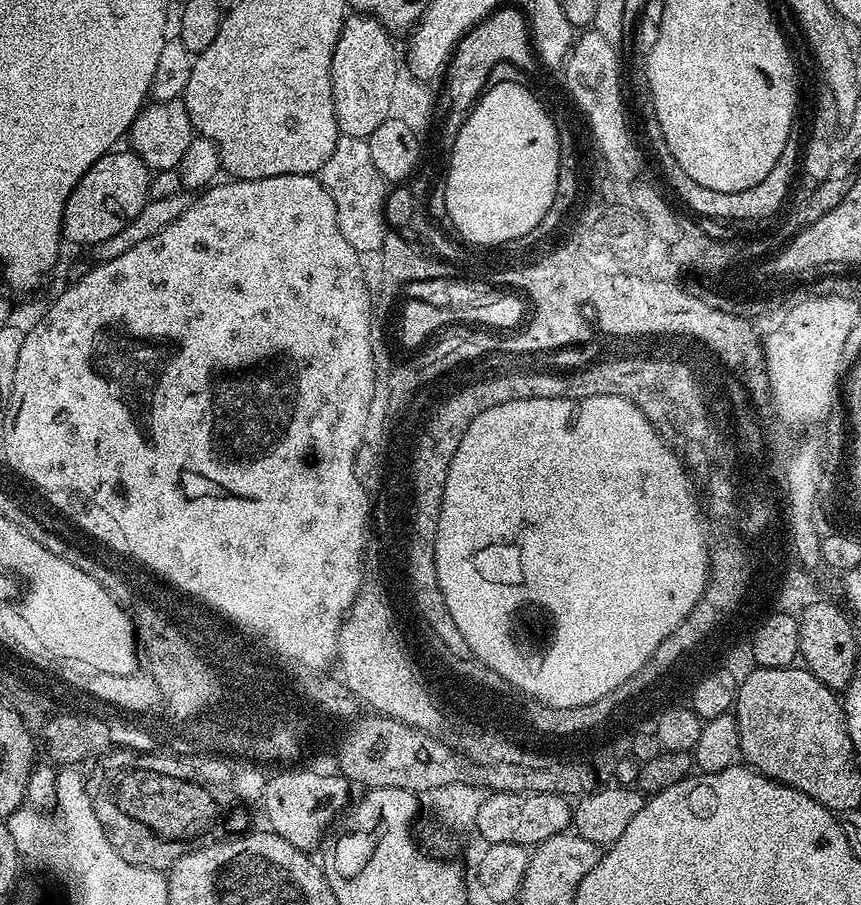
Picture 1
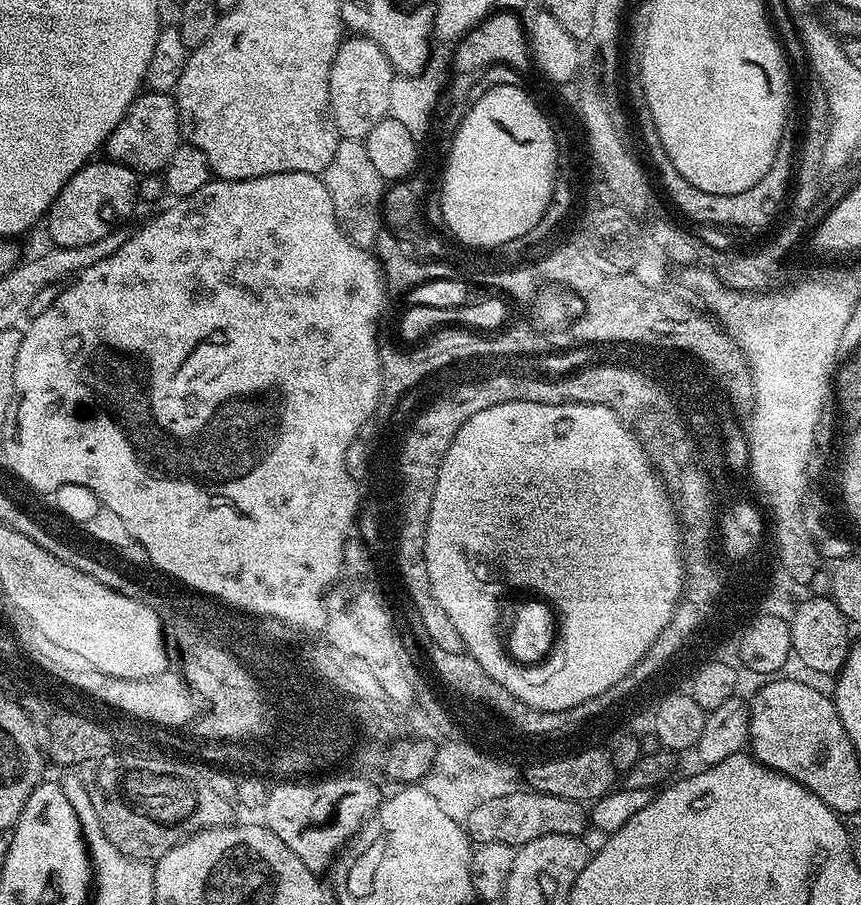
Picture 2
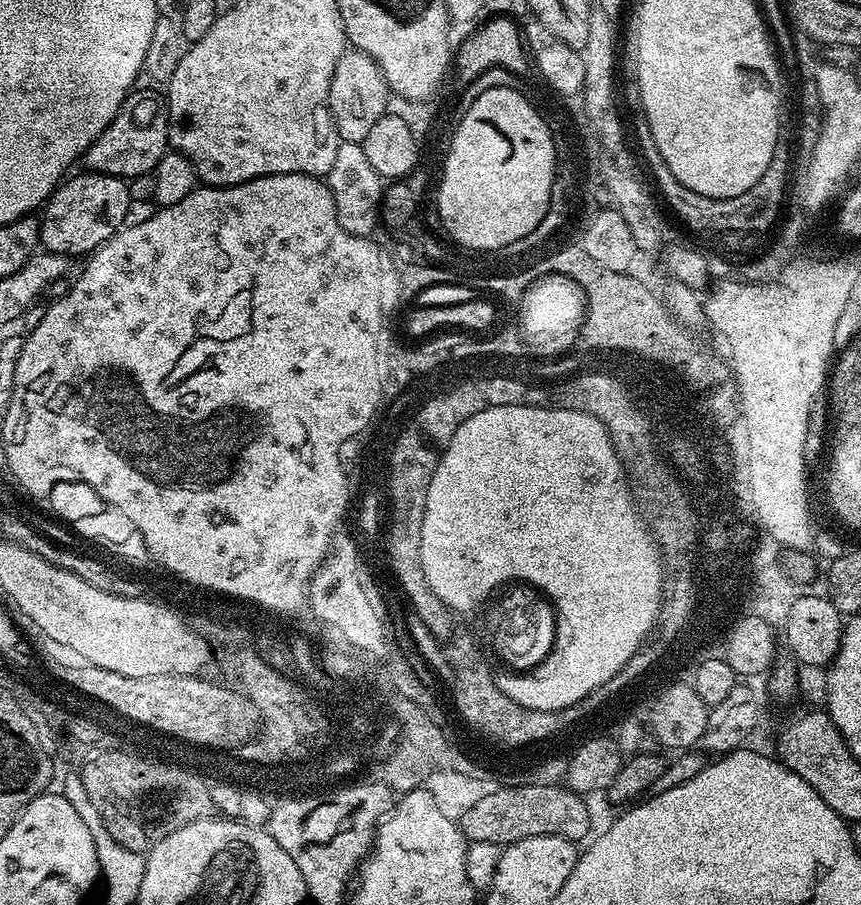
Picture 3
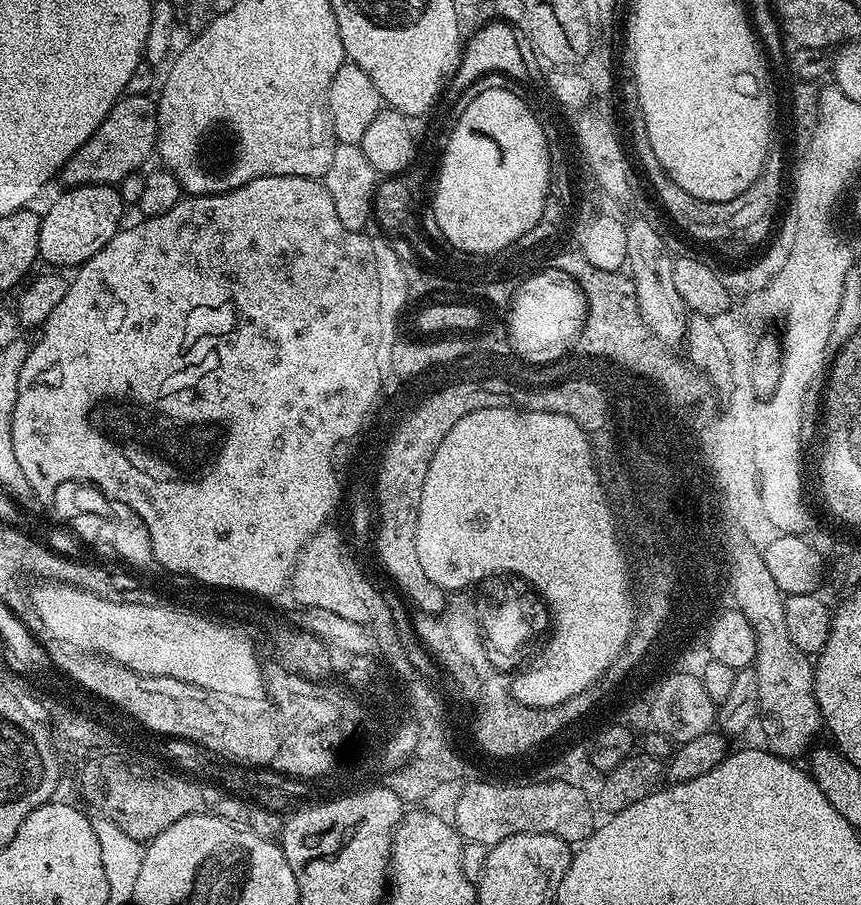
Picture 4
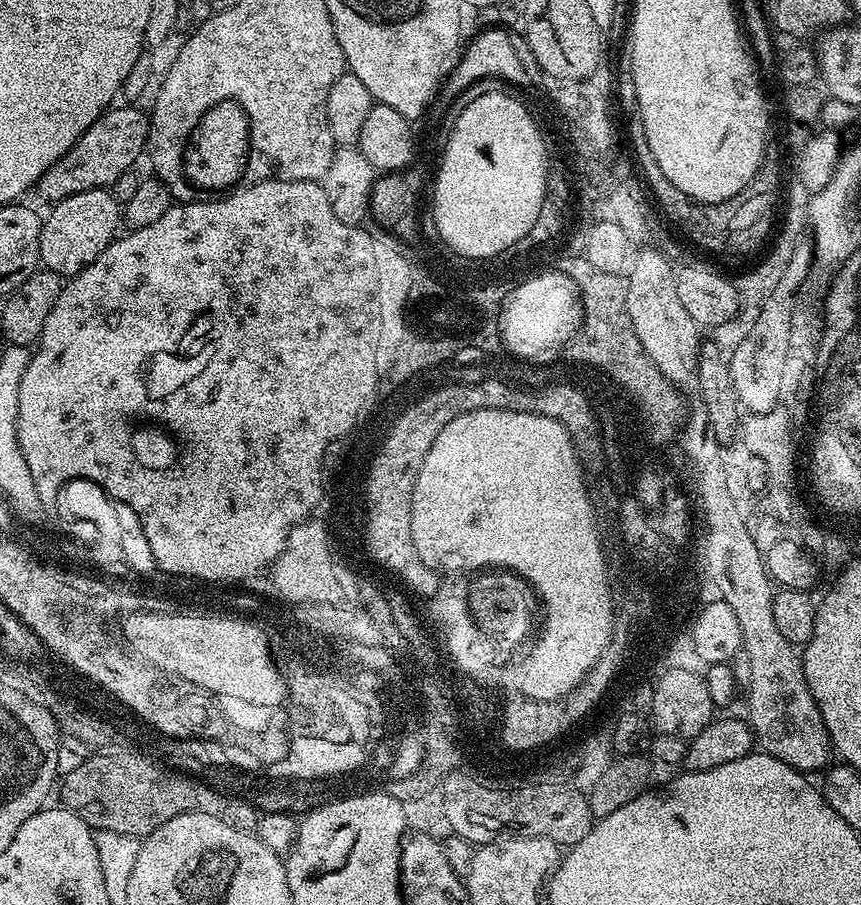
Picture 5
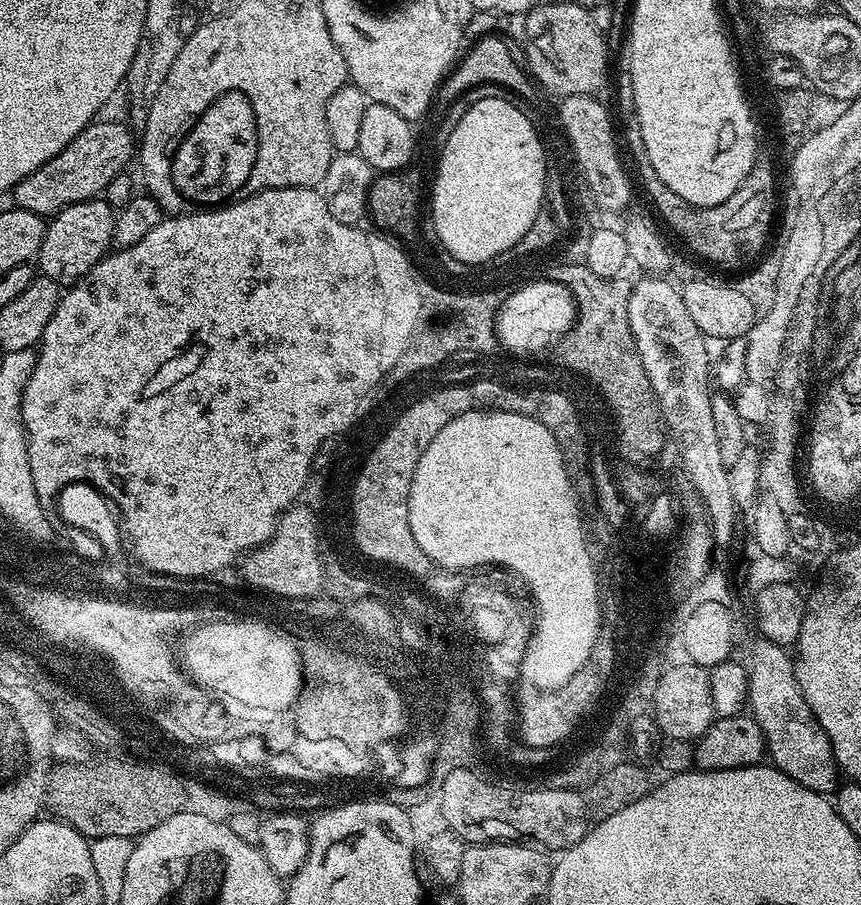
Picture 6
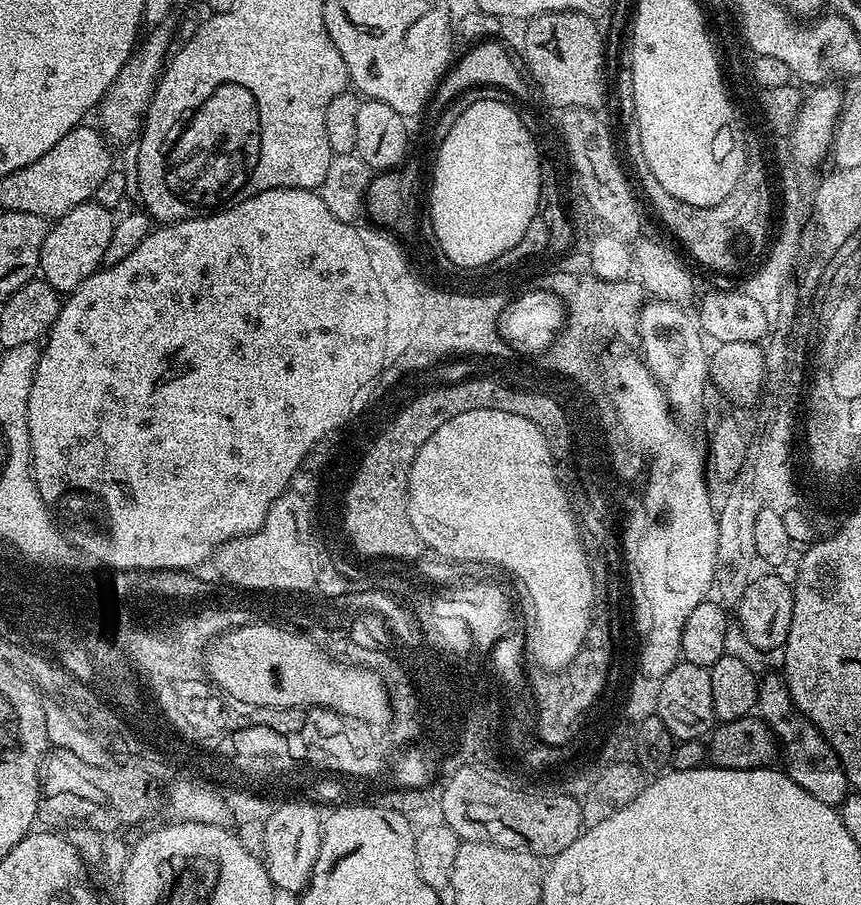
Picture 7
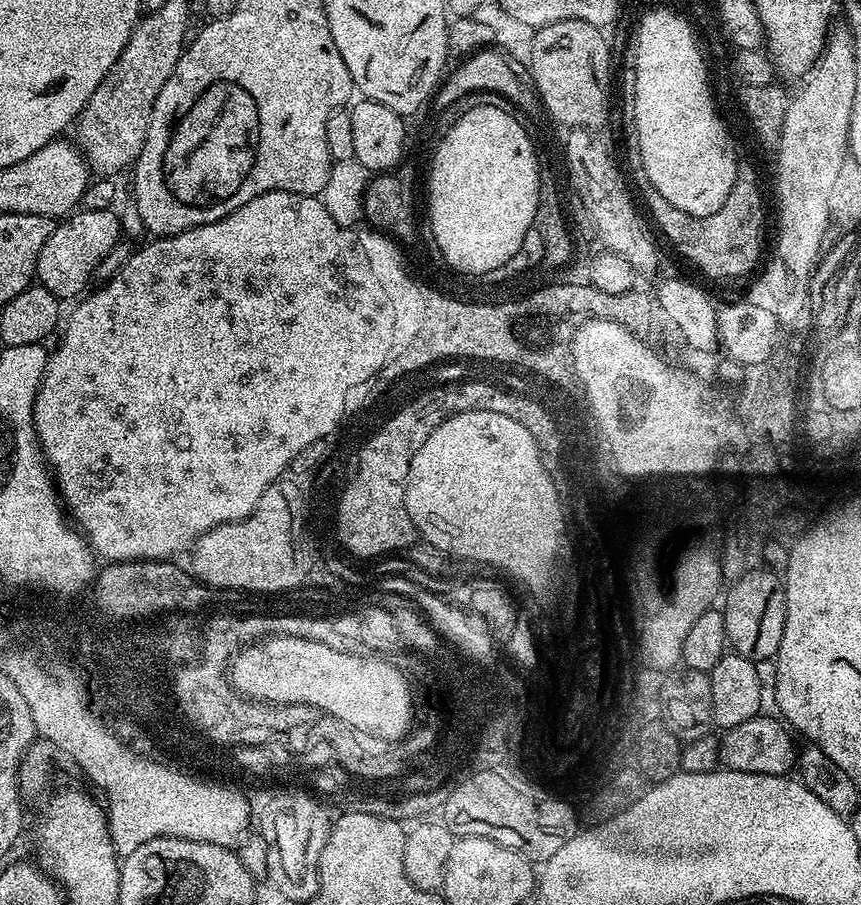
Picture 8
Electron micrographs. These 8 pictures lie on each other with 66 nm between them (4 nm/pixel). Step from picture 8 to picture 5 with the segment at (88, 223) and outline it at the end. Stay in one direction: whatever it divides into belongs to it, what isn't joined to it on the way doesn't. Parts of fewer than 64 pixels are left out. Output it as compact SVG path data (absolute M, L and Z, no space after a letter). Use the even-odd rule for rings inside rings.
M107 188L86 190L82 194L74 194L65 200L55 201L51 205L52 213L43 217L44 225L40 235L40 263L45 269L56 273L61 278L76 276L86 266L90 266L117 239L116 227L122 224L122 206Z

